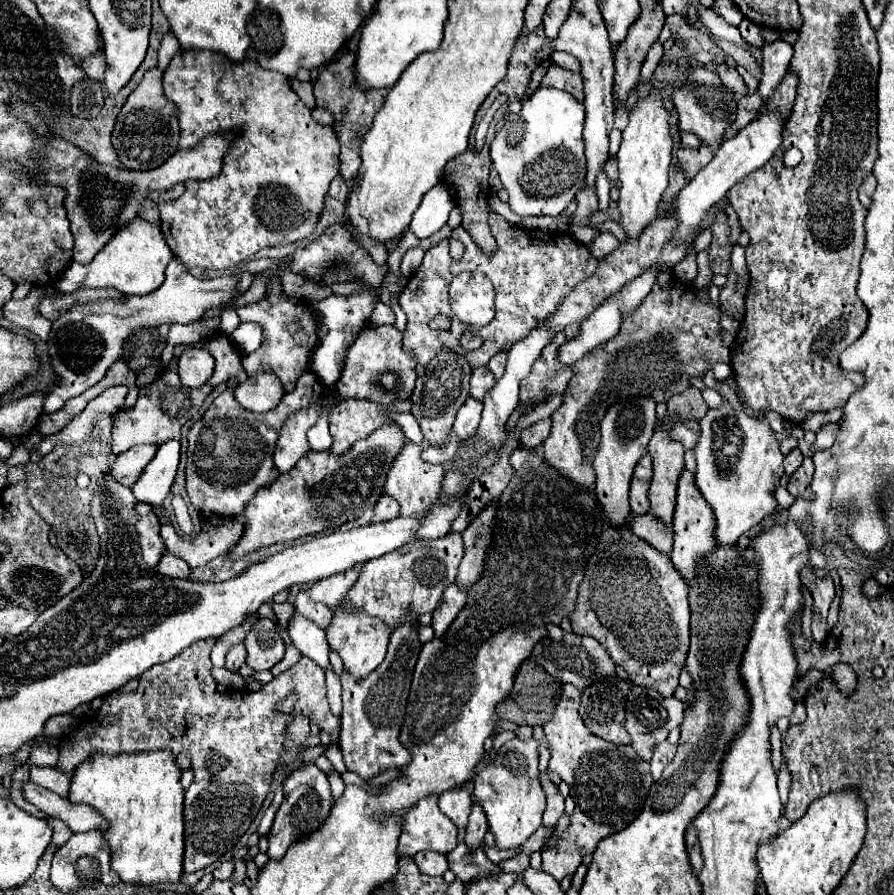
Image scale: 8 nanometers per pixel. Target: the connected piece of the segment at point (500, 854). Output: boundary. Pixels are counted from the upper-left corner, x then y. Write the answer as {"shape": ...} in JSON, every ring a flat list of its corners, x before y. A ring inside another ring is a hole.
{"shape":[[482,843,482,849,484,849,484,853,488,855,488,859,492,861,492,863,500,863,500,861,504,861,504,859,512,859,512,857,516,857,516,855,520,855,522,853,522,847,518,847,518,849,510,849,510,851,498,851,496,847,488,847,486,843]]}

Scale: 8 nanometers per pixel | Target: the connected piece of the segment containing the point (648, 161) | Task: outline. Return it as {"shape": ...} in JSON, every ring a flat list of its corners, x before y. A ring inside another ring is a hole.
{"shape":[[648,95,646,99,638,99,638,103,630,109,630,123,622,131,622,143,616,153,618,159,618,171,620,171,620,199,618,199,618,211,620,211,620,225,626,233,626,241,638,239,646,227,650,227,658,219,658,205,662,199,664,189,668,187,668,169,672,161,672,139,668,133,668,113,662,107,660,95]]}

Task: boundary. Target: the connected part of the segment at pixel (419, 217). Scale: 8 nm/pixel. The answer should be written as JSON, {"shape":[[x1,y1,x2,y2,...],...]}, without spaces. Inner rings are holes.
{"shape":[[438,183,424,195,424,199,410,223,410,231,414,231,420,239,434,235,448,223,448,215,454,209,454,205,456,203,454,203,448,187,444,183]]}

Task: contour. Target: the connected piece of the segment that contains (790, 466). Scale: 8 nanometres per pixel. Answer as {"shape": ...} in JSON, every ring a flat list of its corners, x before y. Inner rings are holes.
{"shape":[[796,447,796,449,792,449,788,455,786,455,786,459,784,459,784,469,786,469,786,475,792,475,798,467,800,467,800,463,802,463,802,453,800,453,800,449]]}

